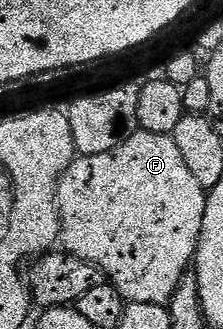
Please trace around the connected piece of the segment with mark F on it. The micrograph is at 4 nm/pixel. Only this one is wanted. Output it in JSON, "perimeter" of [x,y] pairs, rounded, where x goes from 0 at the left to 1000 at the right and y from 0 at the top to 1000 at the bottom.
{"perimeter":[[[619,392],[534,450],[444,474],[345,474],[256,565],[287,757],[453,818],[565,918],[753,930],[785,875],[852,830],[910,693],[928,584],[839,514],[785,426],[753,407]]]}

